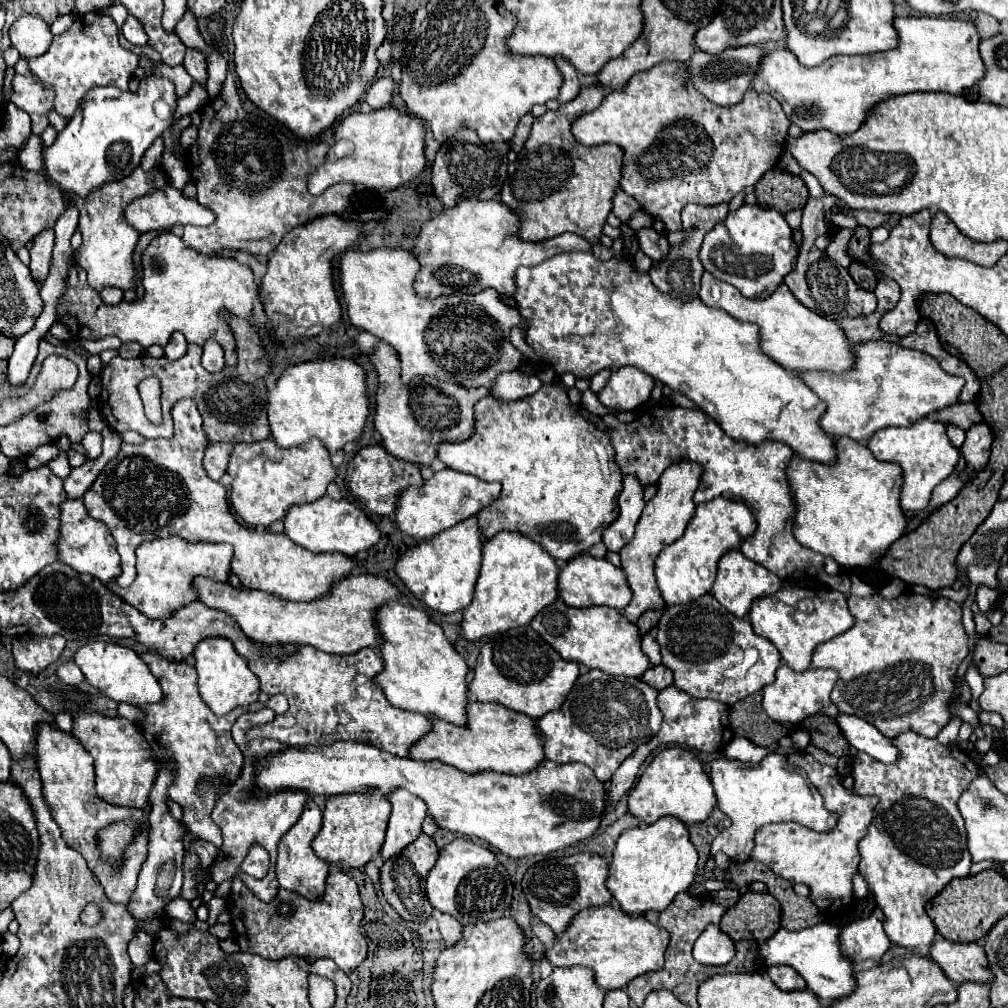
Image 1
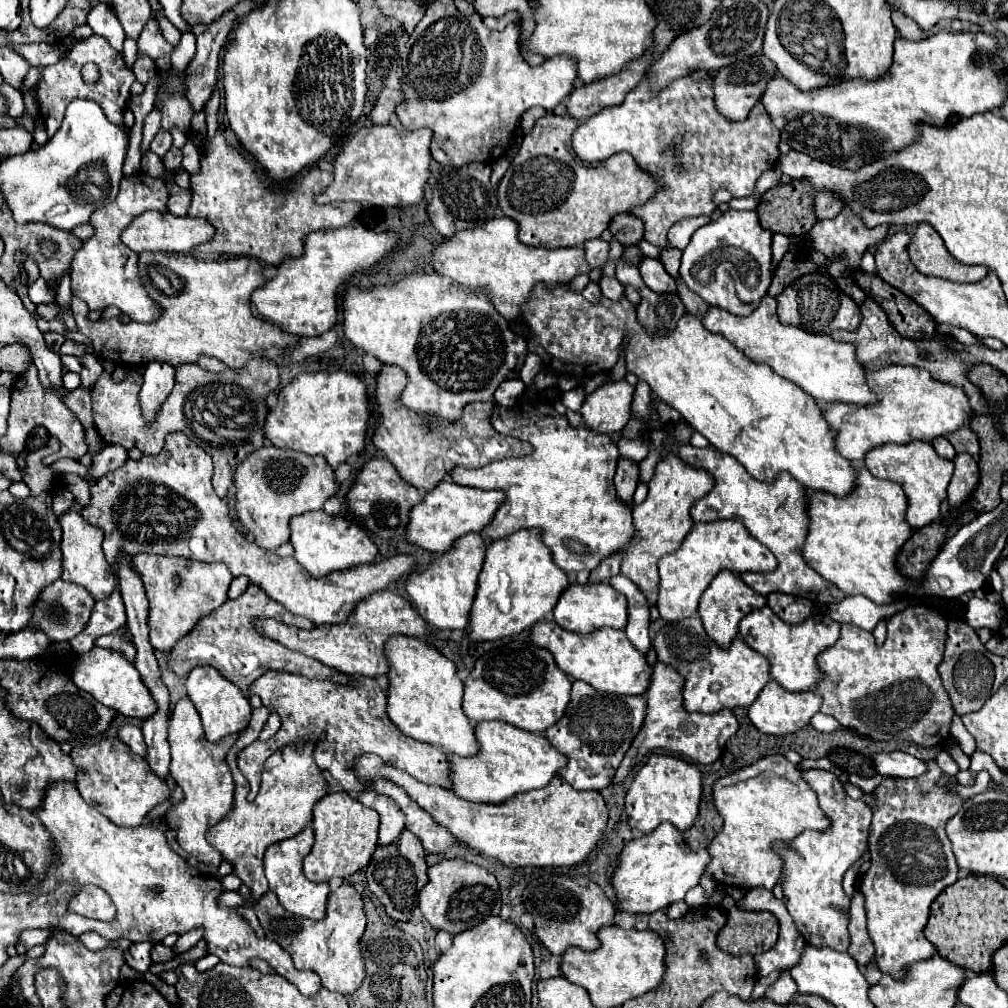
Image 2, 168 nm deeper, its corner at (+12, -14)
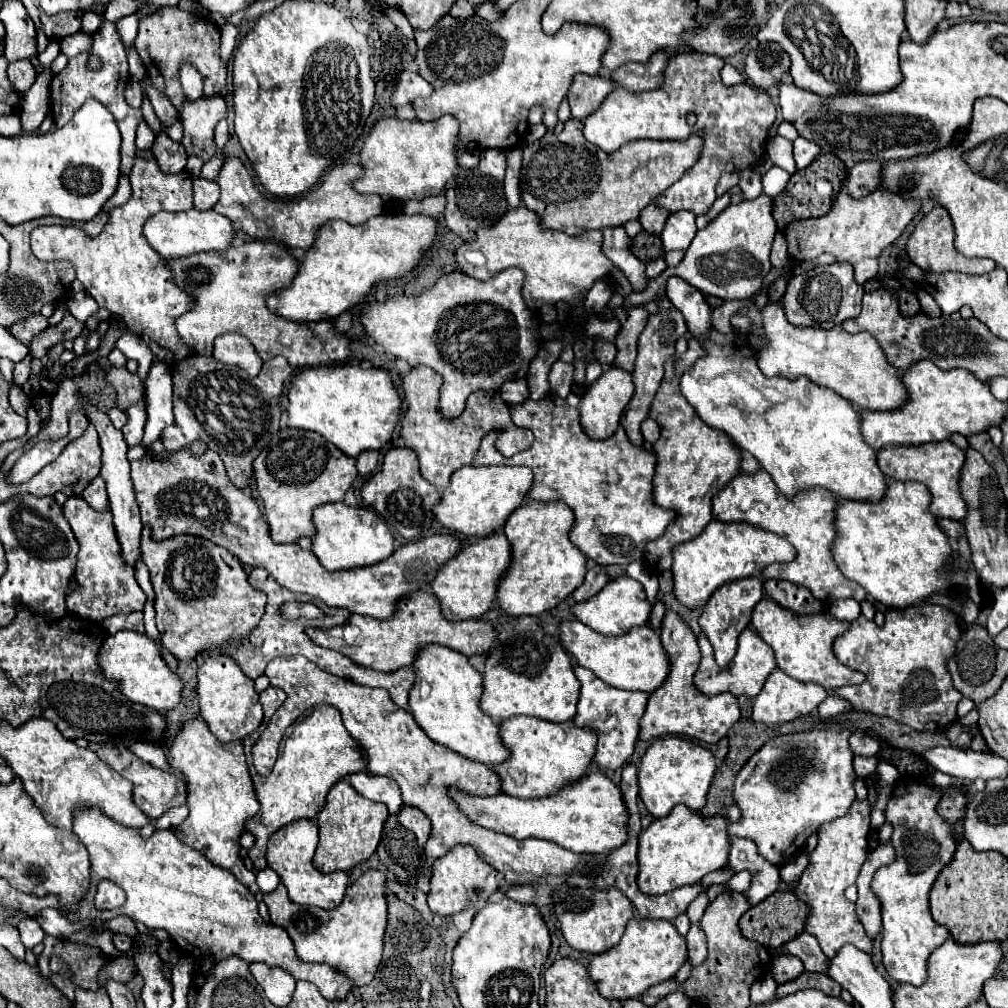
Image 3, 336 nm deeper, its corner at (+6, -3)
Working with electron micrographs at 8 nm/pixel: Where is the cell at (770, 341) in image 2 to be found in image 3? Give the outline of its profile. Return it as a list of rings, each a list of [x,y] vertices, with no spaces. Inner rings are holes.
[[[778,301],[758,307],[750,303],[736,315],[744,315],[752,321],[748,333],[766,341],[754,345],[758,355],[758,367],[766,377],[800,377],[806,375],[812,383],[828,387],[852,405],[870,411],[892,411],[906,401],[906,389],[900,381],[898,371],[886,361],[884,351],[868,333],[850,335],[844,329],[818,329],[818,327],[794,327],[788,323],[784,309]]]

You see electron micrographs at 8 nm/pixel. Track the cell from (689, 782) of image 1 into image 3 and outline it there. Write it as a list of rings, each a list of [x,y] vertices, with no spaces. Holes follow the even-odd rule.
[[[682,737],[656,739],[638,767],[638,787],[640,799],[644,801],[652,817],[666,817],[674,805],[682,803],[692,811],[698,811],[706,803],[706,793],[716,771],[714,755],[694,741]]]

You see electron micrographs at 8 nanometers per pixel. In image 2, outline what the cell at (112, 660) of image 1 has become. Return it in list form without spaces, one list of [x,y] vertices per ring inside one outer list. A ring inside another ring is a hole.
[[[94,646],[88,654],[82,654],[72,670],[72,680],[76,682],[76,686],[80,690],[90,692],[100,704],[118,710],[124,716],[132,716],[132,718],[150,718],[156,710],[158,704],[152,698],[152,694],[148,692],[148,688],[142,682],[140,672],[134,668],[134,664],[118,650],[106,650],[106,648],[98,648]]]

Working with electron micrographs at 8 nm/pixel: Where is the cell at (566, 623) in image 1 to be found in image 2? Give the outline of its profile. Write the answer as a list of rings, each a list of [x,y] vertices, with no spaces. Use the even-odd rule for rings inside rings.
[[[554,622],[536,624],[530,634],[536,646],[544,646],[552,652],[560,670],[564,670],[574,680],[584,680],[600,692],[610,694],[630,694],[638,696],[644,694],[650,686],[652,668],[648,666],[644,654],[640,654],[624,634],[624,630],[598,630],[590,636],[576,636],[566,632]]]

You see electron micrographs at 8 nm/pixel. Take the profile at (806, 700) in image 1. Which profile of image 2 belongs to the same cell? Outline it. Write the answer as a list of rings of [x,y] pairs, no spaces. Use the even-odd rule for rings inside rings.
[[[770,680],[762,688],[762,692],[754,700],[754,704],[748,708],[748,718],[752,720],[752,724],[760,732],[780,736],[780,734],[790,734],[790,732],[796,732],[796,730],[808,726],[810,718],[820,710],[820,706],[822,706],[822,698],[818,694],[814,694],[812,690],[808,690],[808,692],[788,692],[782,686],[778,686],[774,680]]]

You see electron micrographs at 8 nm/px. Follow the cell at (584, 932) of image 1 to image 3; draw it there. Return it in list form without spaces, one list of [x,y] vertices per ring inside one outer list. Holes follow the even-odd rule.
[[[634,917],[626,925],[626,931],[618,945],[614,945],[610,951],[604,951],[602,955],[590,955],[588,973],[598,983],[598,991],[602,997],[624,1001],[640,997],[640,993],[648,987],[672,979],[684,963],[684,959],[686,939],[678,935],[670,921]]]

